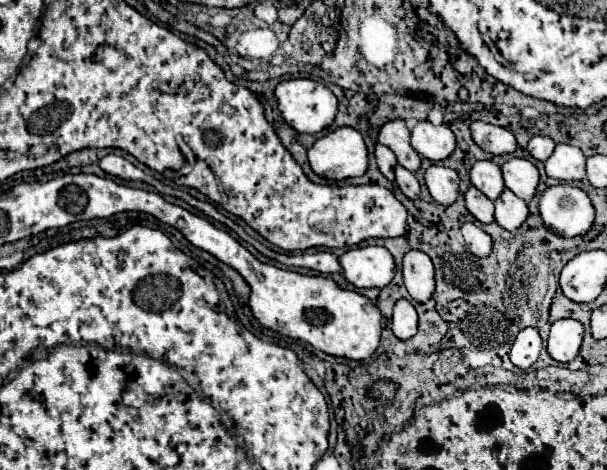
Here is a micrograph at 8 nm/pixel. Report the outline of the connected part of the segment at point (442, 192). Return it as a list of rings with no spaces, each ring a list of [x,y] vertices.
[[[431,165],[425,173],[425,183],[433,199],[441,205],[451,205],[459,197],[459,175],[449,167]]]

